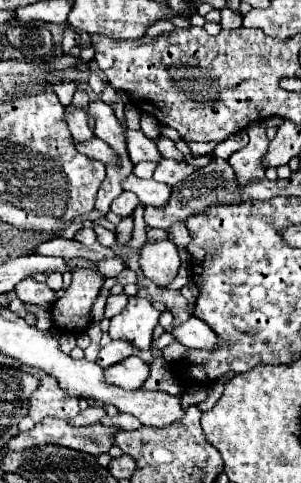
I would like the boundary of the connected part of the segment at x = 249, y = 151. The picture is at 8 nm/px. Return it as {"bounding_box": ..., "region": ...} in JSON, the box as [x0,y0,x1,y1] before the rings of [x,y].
{"bounding_box":[229,121,269,186],"region":[[[265,121],[251,123],[247,129],[249,145],[229,157],[229,163],[234,169],[239,186],[245,186],[265,177],[266,168],[261,163],[265,151],[269,149],[269,139],[265,135],[265,129],[267,129]]]}

